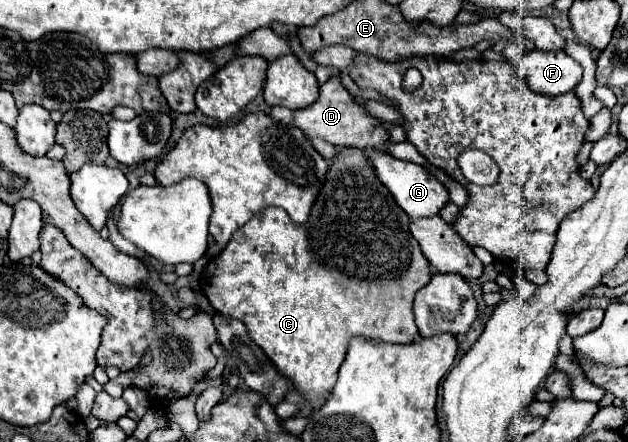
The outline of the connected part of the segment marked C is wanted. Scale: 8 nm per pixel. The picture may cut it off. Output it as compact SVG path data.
M343 147L343 149L337 149L337 155L331 159L329 171L325 175L325 183L321 185L321 191L319 191L319 195L313 203L311 215L305 223L301 223L301 225L293 223L289 213L281 207L267 207L267 209L255 213L249 219L249 223L245 223L245 227L235 231L235 235L231 237L227 247L207 263L199 285L201 285L203 295L209 299L211 307L215 309L215 313L229 315L231 319L243 321L245 327L247 327L249 337L267 351L267 357L279 367L279 373L289 377L295 383L295 387L303 393L303 397L315 407L315 403L323 401L331 393L331 389L335 387L337 371L339 371L339 367L345 359L347 343L349 343L351 337L361 335L365 339L377 339L377 341L385 341L385 343L387 341L389 343L411 343L419 337L419 331L415 327L415 317L413 317L413 297L421 287L425 287L429 283L431 265L423 257L423 253L419 249L419 243L413 239L413 235L409 231L409 223L411 223L409 215L405 215L405 211L395 203L395 199L387 191L387 187L377 179L373 167L367 161L365 151L363 149L353 149L353 147Z

